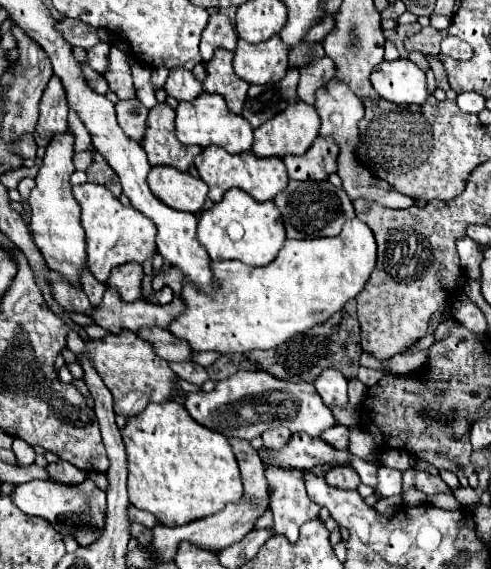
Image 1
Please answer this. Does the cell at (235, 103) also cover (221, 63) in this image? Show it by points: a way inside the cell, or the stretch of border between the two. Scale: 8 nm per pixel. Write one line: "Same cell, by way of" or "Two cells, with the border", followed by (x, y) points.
Same cell, by way of (219, 86)

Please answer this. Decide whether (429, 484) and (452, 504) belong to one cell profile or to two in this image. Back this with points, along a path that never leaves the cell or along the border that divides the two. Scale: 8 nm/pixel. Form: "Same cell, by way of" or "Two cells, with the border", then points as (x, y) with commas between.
Two cells, with the border (427, 496), (439, 493), (449, 494), (451, 492)

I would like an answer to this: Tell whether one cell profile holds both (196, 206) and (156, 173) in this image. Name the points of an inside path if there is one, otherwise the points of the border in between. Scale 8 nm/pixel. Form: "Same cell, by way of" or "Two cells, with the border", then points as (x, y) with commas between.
Same cell, by way of (158, 187)

